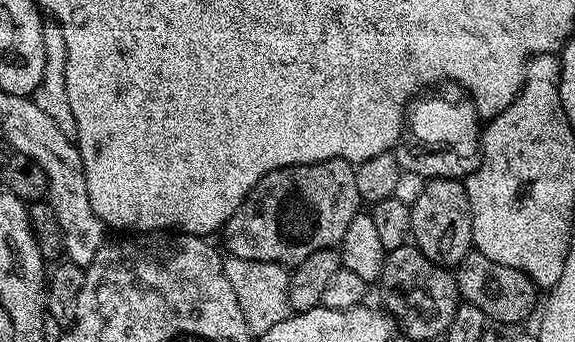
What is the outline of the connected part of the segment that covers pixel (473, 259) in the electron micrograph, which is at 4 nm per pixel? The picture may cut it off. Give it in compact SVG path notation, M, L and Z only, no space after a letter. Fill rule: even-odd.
M477 251L465 254L459 262L457 280L460 298L466 304L480 309L492 322L500 321L503 325L519 325L535 309L537 286L534 279L525 271L517 271L513 267L493 263L493 259L485 259L485 255Z

